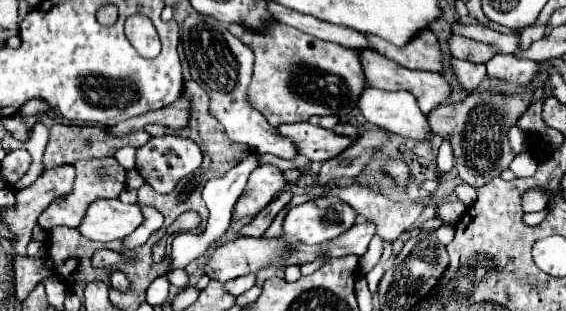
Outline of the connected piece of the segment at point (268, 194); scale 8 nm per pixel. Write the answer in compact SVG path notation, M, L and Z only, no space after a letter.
M259 165L239 197L233 213L233 221L241 217L255 217L265 205L269 205L287 185L287 179L283 177L283 171L279 171L275 165Z

